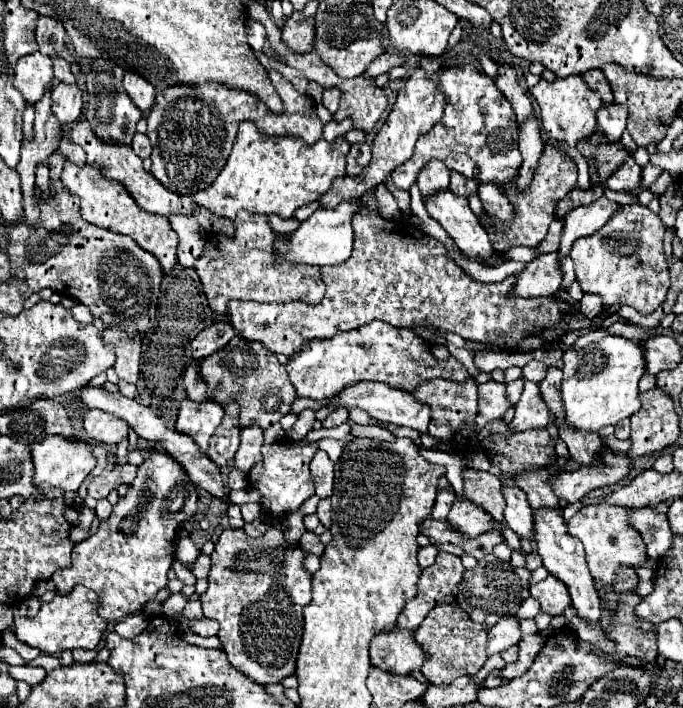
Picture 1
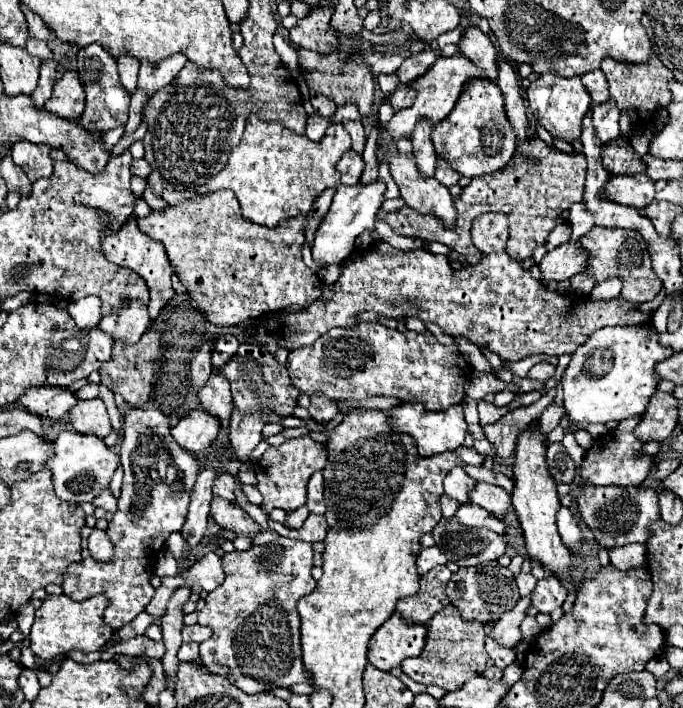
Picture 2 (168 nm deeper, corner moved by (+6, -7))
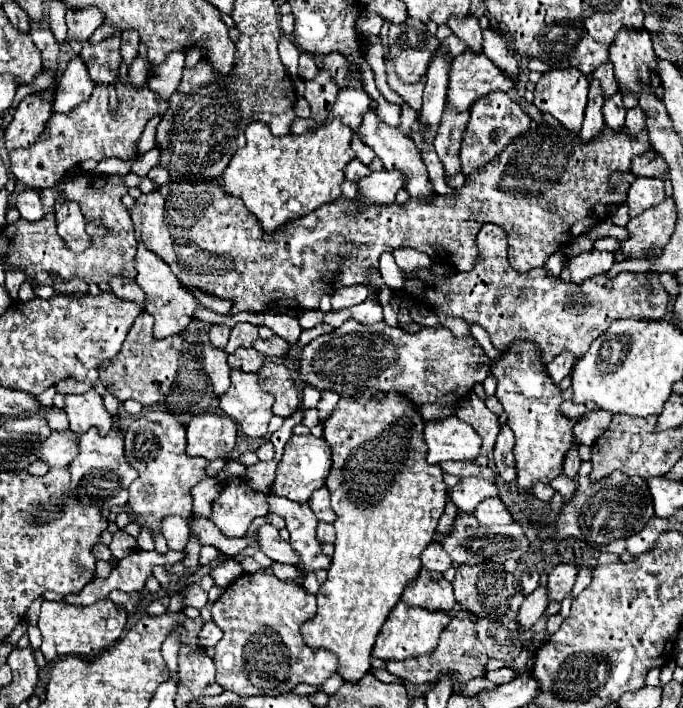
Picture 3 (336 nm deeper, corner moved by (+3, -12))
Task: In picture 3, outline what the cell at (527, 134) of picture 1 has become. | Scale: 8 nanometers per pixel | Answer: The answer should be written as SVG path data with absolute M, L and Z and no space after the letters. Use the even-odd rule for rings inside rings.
M487 28L483 30L483 52L505 72L509 72L513 76L513 80L517 80L519 68L517 68L517 60L515 60L515 52L511 50L509 42L501 36L501 32Z

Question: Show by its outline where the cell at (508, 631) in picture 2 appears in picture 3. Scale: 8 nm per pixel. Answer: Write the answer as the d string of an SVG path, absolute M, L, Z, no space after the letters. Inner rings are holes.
M539 586L535 592L531 592L529 596L525 596L525 602L519 610L519 624L525 628L531 628L547 610L549 598L547 598L547 588Z

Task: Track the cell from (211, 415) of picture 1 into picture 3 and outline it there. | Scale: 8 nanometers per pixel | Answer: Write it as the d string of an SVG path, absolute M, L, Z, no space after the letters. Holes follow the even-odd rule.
M199 414L187 426L187 454L207 460L227 458L235 448L237 426L219 414Z

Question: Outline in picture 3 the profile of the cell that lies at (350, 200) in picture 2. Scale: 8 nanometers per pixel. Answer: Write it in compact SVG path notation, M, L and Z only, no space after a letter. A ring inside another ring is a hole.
M371 172L367 178L359 180L359 194L357 198L367 200L369 204L391 204L395 194L405 186L403 172Z

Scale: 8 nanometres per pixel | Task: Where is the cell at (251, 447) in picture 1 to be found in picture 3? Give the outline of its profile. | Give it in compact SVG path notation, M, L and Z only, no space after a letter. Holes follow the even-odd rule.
M231 370L231 386L219 396L219 408L251 438L267 434L275 398L259 386L257 374Z

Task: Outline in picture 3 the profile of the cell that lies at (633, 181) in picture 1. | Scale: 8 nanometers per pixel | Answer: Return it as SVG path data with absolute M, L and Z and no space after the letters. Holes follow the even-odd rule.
M637 178L627 194L627 206L633 218L661 204L663 200L665 200L665 186L663 180L659 178Z

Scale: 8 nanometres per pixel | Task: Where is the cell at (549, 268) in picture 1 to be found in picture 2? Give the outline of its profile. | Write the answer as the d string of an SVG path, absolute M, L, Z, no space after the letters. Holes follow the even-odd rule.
M564 243L556 247L554 251L546 253L540 261L540 283L548 287L552 281L566 281L572 279L576 273L582 273L584 269L584 253L576 243Z

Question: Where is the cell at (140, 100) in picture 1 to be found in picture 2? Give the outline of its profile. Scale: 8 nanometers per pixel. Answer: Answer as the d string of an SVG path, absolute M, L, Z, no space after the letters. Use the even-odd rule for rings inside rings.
M118 59L118 71L120 71L120 83L128 93L136 91L136 83L138 83L138 69L140 63L136 63L136 59Z

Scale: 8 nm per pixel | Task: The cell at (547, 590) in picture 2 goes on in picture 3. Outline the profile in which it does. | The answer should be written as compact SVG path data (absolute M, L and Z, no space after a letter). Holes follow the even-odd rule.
M557 564L549 572L549 600L551 602L561 602L573 588L577 576L577 566L575 564Z

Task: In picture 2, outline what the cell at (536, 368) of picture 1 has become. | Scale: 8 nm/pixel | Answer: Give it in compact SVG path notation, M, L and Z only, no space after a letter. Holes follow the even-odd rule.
M538 363L538 365L534 365L530 371L528 371L528 379L532 379L532 381L538 381L538 383L546 383L552 375L554 375L554 371L556 371L556 367L554 365L550 365L550 363Z

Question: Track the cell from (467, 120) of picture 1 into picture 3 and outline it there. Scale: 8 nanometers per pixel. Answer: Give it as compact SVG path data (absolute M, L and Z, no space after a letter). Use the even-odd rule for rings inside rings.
M491 92L483 100L477 100L471 106L471 120L465 128L463 142L461 142L461 172L469 176L471 172L483 168L483 164L491 162L507 144L511 144L513 138L517 138L521 132L525 132L531 124L529 114L521 110L521 106L511 100L505 92Z

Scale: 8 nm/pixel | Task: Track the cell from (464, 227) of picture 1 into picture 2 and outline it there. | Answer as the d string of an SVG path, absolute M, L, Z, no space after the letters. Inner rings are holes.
M394 155L388 159L388 163L392 163L390 171L400 187L400 197L410 209L422 215L438 217L448 229L456 227L454 197L442 183L438 183L434 177L420 179L420 175L416 175L416 165L412 163L412 157Z

